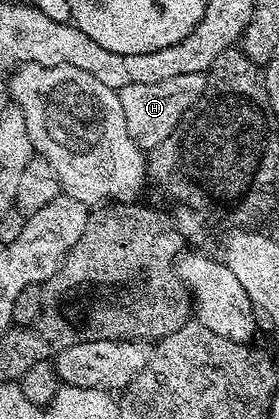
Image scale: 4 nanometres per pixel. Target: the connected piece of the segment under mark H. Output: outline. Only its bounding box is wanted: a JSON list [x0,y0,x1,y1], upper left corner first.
[118,72,206,152]

